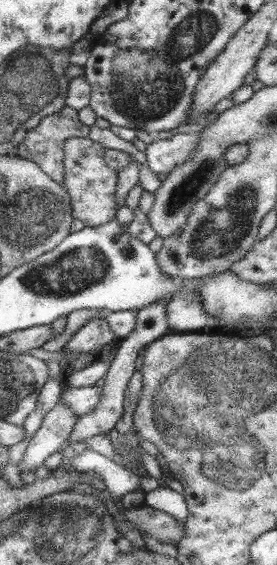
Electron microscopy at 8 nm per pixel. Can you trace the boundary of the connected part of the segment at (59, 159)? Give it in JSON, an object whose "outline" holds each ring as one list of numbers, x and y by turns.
{"outline":[[67,106,57,115,44,117,42,122,32,131,29,131,25,141,19,145,16,153,22,158,36,161,55,181,65,185,67,179,66,170,66,151,65,144,67,139,74,137,90,137,92,126,85,125,79,119,79,112]]}

